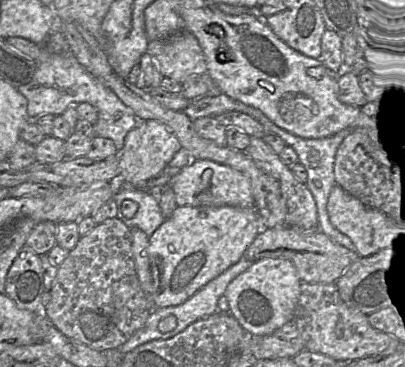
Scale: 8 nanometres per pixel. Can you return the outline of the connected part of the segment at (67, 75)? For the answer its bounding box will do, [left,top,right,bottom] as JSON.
[18,53,138,152]

